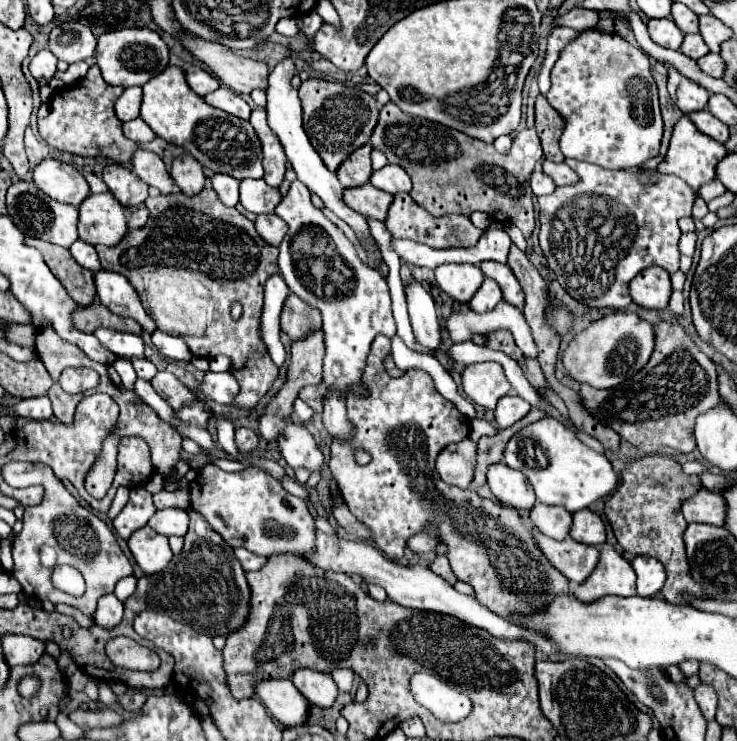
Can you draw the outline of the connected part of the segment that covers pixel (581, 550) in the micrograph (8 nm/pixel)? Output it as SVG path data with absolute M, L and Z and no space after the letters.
M532 528L532 534L534 534L534 542L538 550L542 550L544 558L558 572L562 572L568 578L568 582L574 582L574 584L584 582L598 564L600 552L594 546L580 544L572 538L558 542L558 540L552 540L540 534L538 528Z

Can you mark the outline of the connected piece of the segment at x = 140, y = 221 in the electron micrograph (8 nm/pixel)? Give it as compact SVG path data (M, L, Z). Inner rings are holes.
M146 206L136 208L136 210L130 214L130 220L128 220L130 230L134 230L134 228L142 228L142 226L148 222L148 216L150 216L150 212L148 212Z

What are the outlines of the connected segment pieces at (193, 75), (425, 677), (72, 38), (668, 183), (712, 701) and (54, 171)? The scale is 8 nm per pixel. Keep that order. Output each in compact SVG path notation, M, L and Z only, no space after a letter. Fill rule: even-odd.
M196 64L186 68L186 80L198 96L206 96L208 92L214 92L220 88L218 78L212 76L210 72L206 72L202 66L196 66Z
M424 672L414 674L410 678L410 690L414 700L430 710L440 722L460 722L472 712L470 698L438 676Z
M64 22L52 28L48 50L68 64L88 60L96 50L96 36L80 22Z
M566 160L566 164L576 168L580 182L538 198L540 248L556 280L572 298L594 308L622 310L632 302L628 282L640 270L654 264L668 272L678 270L678 220L690 216L696 192L674 174L660 176L654 184L642 184L648 170L604 170L578 160Z
M698 684L694 688L694 698L698 702L698 706L702 708L702 714L706 716L706 720L714 720L716 714L716 706L718 706L718 696L716 690L710 684Z
M56 158L42 160L34 168L34 182L50 198L72 206L80 206L80 202L90 194L90 186L84 176L74 166Z

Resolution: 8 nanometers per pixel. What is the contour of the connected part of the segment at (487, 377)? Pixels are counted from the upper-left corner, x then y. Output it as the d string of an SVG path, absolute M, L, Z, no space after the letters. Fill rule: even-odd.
M498 362L472 364L462 370L462 390L474 404L494 410L496 402L510 392L510 382Z

